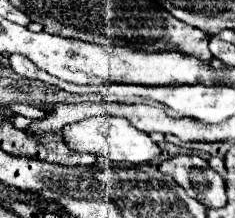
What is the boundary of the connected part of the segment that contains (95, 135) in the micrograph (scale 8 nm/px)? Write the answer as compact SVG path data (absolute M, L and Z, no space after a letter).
M90 117L80 123L68 125L56 133L66 139L68 149L80 151L80 153L102 155L102 157L108 157L110 161L128 161L128 163L138 165L138 163L152 161L160 153L160 147L150 139L150 135L138 131L122 117Z

